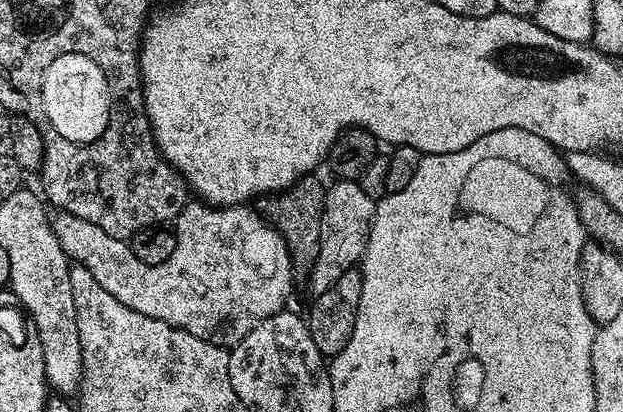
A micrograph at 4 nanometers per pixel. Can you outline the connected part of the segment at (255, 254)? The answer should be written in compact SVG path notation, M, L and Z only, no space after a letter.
M189 201L174 220L176 248L174 253L170 253L170 261L153 267L138 261L125 240L115 239L106 233L106 229L90 225L90 221L82 221L80 217L65 211L56 211L54 226L58 241L69 260L75 266L85 267L90 277L94 277L94 281L98 281L98 285L110 293L110 297L118 297L122 305L146 317L166 321L166 325L171 327L180 327L207 343L225 349L236 347L267 318L274 317L289 306L288 294L292 291L294 272L288 246L275 227L251 206L214 207L203 201Z

